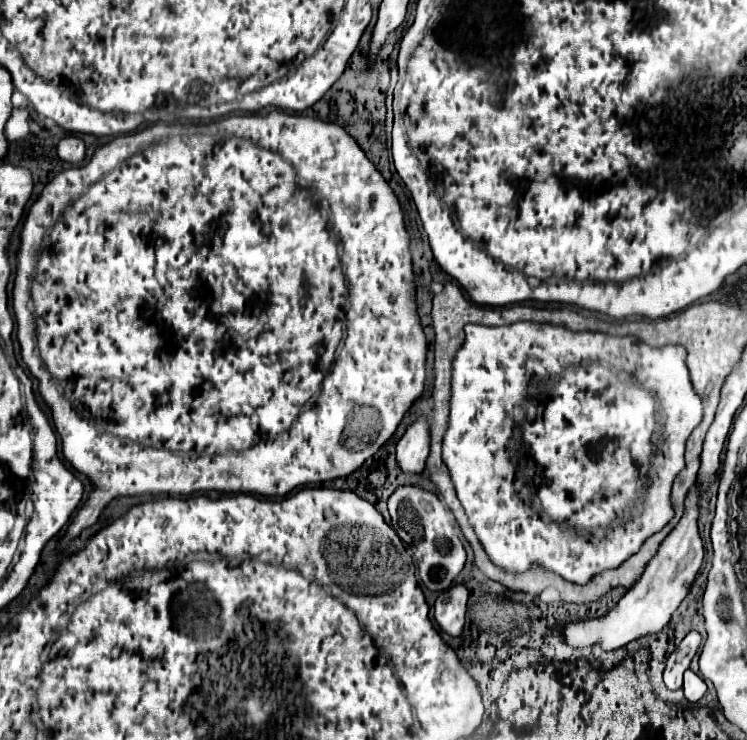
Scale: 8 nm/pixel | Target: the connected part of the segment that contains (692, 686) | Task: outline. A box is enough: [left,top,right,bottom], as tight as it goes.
[682,670,706,702]

